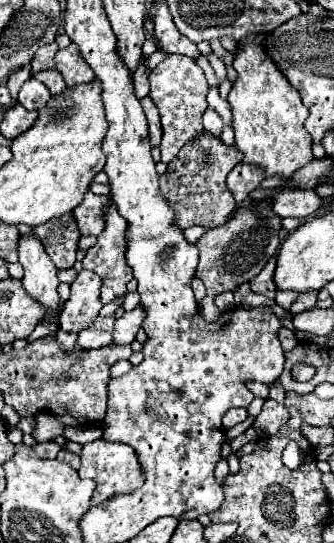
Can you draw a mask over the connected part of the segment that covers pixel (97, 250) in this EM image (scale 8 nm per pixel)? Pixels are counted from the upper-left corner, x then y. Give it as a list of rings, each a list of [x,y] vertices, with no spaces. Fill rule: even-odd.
[[[113,201],[107,205],[107,209],[103,209],[103,221],[105,221],[103,233],[97,237],[97,243],[91,249],[87,249],[87,255],[85,255],[85,259],[81,263],[83,263],[83,269],[95,271],[101,277],[101,281],[103,281],[103,285],[101,285],[101,301],[109,303],[109,301],[113,301],[115,297],[119,297],[119,295],[123,295],[127,291],[125,285],[127,285],[127,281],[133,279],[133,271],[131,271],[131,267],[127,265],[127,259],[125,259],[129,225],[117,213],[117,207],[115,207]]]

